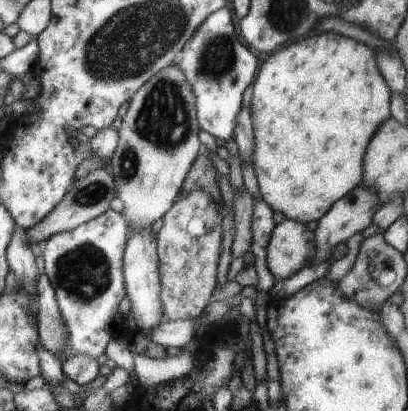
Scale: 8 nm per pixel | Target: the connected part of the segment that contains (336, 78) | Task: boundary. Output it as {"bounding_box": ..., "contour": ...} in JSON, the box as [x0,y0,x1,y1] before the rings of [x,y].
{"bounding_box":[250,32,390,224],"contour":[[[328,32],[316,34],[316,36],[302,37],[297,41],[291,41],[285,45],[288,48],[274,51],[276,54],[270,54],[258,68],[258,73],[252,81],[252,97],[250,100],[250,118],[252,123],[252,132],[254,135],[254,154],[252,154],[252,166],[256,174],[258,192],[260,198],[268,204],[273,212],[280,212],[285,219],[307,224],[310,221],[317,220],[324,216],[325,212],[336,200],[350,192],[354,186],[358,185],[362,178],[362,158],[366,150],[366,145],[370,137],[376,132],[376,128],[390,116],[389,102],[390,90],[384,84],[384,79],[378,67],[376,66],[376,54],[374,49],[368,48],[360,41],[342,36],[339,33]]]}

